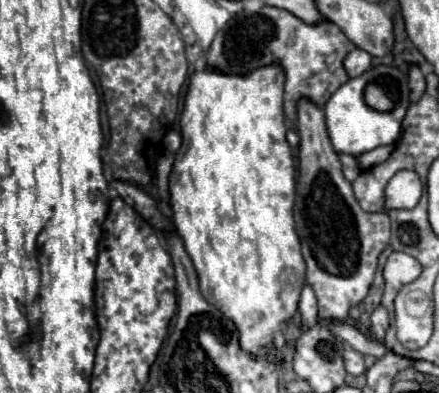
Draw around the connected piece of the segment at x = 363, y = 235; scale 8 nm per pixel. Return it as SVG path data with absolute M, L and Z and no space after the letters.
M307 99L299 101L297 109L297 131L301 137L299 143L299 179L297 179L297 197L295 197L295 227L301 239L301 251L307 263L307 285L315 291L319 305L319 319L325 321L345 321L349 317L349 309L359 305L373 283L373 275L377 269L377 259L389 243L389 217L385 213L365 213L351 189L351 183L343 177L341 161L335 149L331 147L325 115L323 111L309 103Z

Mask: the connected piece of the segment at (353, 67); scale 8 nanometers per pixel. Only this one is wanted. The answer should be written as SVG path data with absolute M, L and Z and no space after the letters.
M363 49L351 51L344 60L344 67L349 77L356 77L365 73L371 67L371 55Z

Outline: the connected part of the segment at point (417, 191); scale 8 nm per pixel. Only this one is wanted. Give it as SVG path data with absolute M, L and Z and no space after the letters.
M399 171L387 185L387 209L413 209L421 199L423 187L413 171Z

